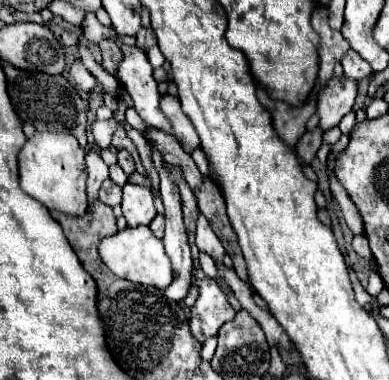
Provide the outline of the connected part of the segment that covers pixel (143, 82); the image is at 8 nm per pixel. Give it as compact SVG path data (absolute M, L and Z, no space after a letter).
M120 45L120 49L124 57L114 77L126 89L126 93L130 93L134 109L138 111L142 121L150 127L162 129L164 133L172 135L172 125L160 109L162 95L158 91L158 83L152 77L152 67L148 63L146 53L128 45Z

